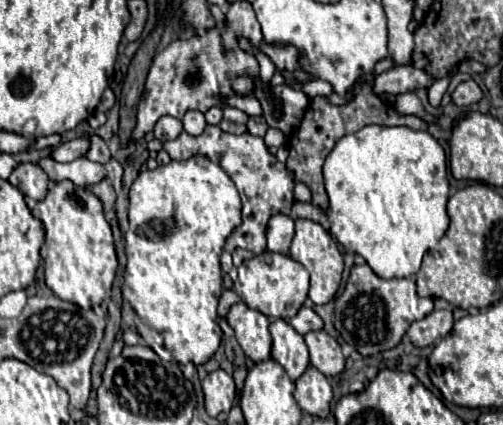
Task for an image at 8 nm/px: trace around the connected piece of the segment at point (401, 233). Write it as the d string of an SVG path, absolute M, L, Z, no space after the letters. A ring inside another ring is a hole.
M365 126L351 136L343 136L323 166L325 188L329 194L329 232L349 252L359 254L367 260L373 272L381 278L407 278L419 272L421 258L431 250L447 232L447 156L441 144L421 130L403 126Z

